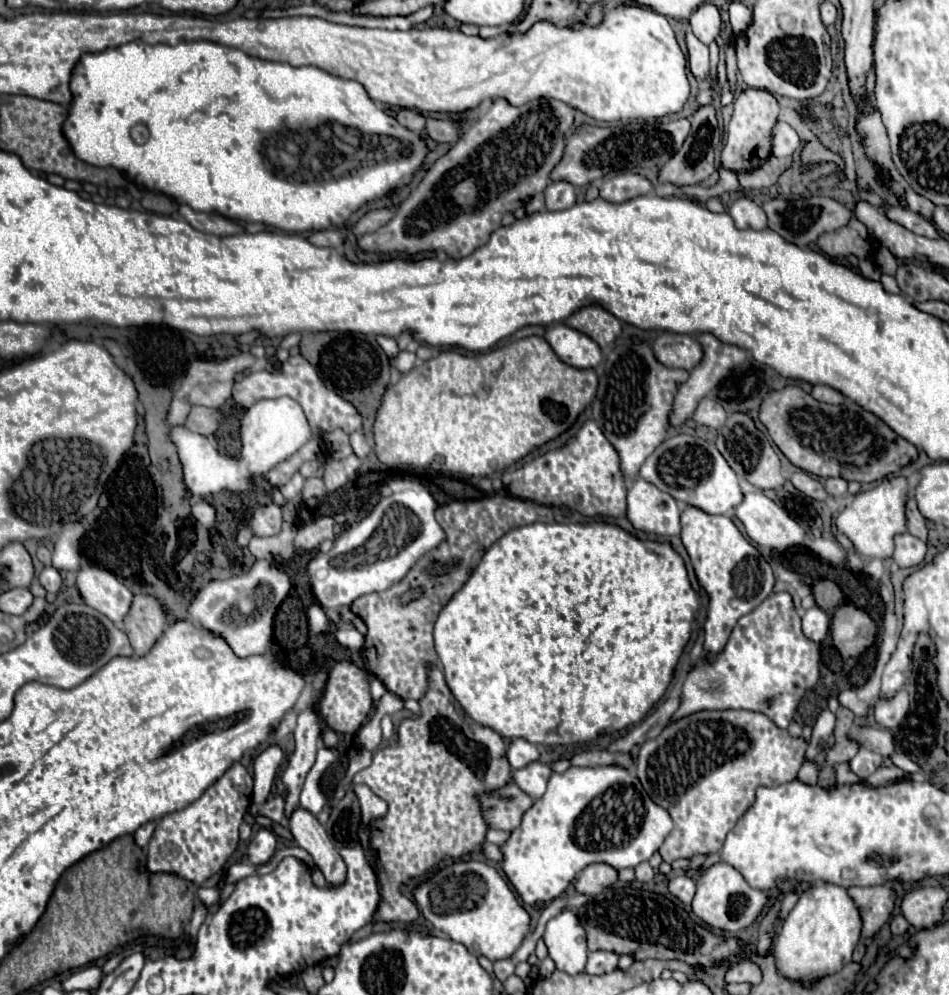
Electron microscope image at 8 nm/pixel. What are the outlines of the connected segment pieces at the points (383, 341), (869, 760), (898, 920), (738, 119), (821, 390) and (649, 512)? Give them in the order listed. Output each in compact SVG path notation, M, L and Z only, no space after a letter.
M377 336L379 340L379 346L383 348L383 352L387 352L387 358L389 362L395 360L395 356L399 354L399 348L397 348L397 342L393 338L387 338L387 336Z
M859 748L859 752L855 754L855 758L851 760L851 770L865 780L867 776L871 776L883 762L883 756L879 756L877 752L871 752L867 748Z
M903 914L893 916L893 920L891 920L891 932L893 932L895 936L901 936L901 934L905 934L907 930L909 930L909 922L905 920L905 916L903 916Z
M745 88L735 98L735 110L733 118L727 128L727 144L721 152L721 166L733 172L749 172L757 168L761 162L765 162L771 156L771 138L773 138L773 126L777 124L779 116L779 102L775 96L763 90L751 90Z
M813 386L811 396L815 396L815 400L825 402L825 404L841 404L845 400L843 394L839 394L837 390L833 390L829 386Z
M635 478L627 490L627 518L637 530L657 536L675 536L681 530L677 500L643 478Z

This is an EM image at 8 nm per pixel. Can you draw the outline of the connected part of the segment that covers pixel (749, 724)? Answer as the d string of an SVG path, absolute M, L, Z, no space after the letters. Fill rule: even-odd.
M703 710L681 720L671 722L657 738L647 740L635 760L637 778L655 804L669 810L673 818L673 830L665 838L659 854L665 862L679 858L691 858L695 854L713 854L723 848L723 840L747 812L755 800L757 786L781 786L797 778L797 772L805 760L807 742L803 736L793 738L787 730L779 728L771 718L761 712L743 710Z

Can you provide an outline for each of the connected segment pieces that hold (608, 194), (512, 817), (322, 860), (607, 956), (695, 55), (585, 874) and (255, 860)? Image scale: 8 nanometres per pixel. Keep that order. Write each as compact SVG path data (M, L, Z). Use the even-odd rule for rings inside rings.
M619 174L615 178L605 180L599 188L599 196L611 202L631 200L649 192L653 192L653 182L641 174Z
M509 782L493 792L483 792L477 800L489 828L499 828L505 832L517 828L523 812L533 804L533 798L527 796L515 782Z
M299 806L289 816L289 830L293 838L299 842L299 846L313 856L327 882L341 886L345 882L345 862L337 854L335 846L331 844L325 832L325 826L317 820L317 816Z
M589 952L585 972L595 974L595 976L613 972L617 968L617 960L619 960L619 956L615 952Z
M687 32L687 50L689 50L689 70L697 78L697 82L703 82L709 76L709 48L699 42L691 32Z
M589 864L577 878L575 886L587 896L595 896L605 888L613 886L619 880L619 874L609 864Z
M261 828L249 842L249 850L247 850L249 862L251 864L265 864L275 854L275 848L277 848L275 834L267 828Z

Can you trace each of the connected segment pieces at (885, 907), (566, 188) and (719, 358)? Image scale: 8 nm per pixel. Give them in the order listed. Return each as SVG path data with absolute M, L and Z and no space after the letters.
M891 886L849 888L849 896L857 904L863 918L863 938L873 936L891 918L897 894Z
M563 180L551 182L545 188L545 204L547 210L563 210L575 204L575 188L573 184L567 184Z
M701 334L701 336L697 336L697 340L701 342L705 354L703 354L701 364L691 370L689 380L685 384L681 384L679 390L677 390L677 396L675 396L675 402L673 402L673 410L671 410L671 420L669 420L669 424L675 426L675 428L685 424L693 416L693 412L697 410L697 404L719 384L719 380L723 380L729 374L729 366L731 364L735 366L735 364L741 364L745 360L745 350L741 350L737 346L731 346L731 344L723 344L713 334Z

